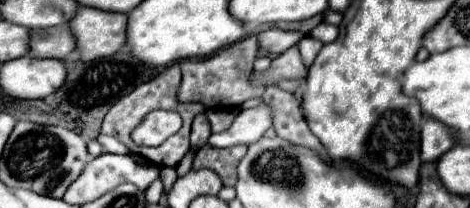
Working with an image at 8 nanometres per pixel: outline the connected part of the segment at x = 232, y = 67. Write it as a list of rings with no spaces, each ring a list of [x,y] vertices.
[[[249,35],[247,39],[229,45],[227,49],[221,49],[219,53],[211,55],[209,59],[191,59],[181,61],[183,81],[179,87],[179,99],[181,101],[197,101],[207,107],[239,107],[243,101],[261,97],[263,87],[255,87],[249,81],[249,73],[253,71],[253,63],[259,55],[259,39],[255,35]]]

